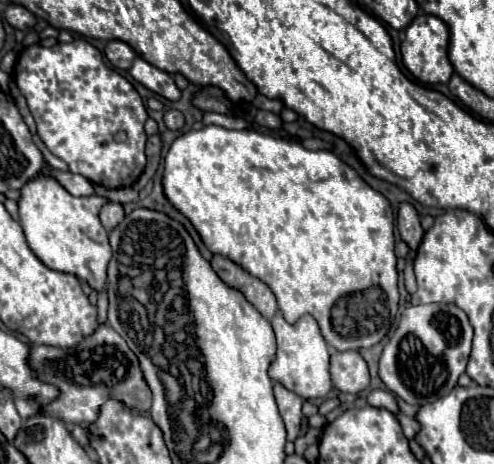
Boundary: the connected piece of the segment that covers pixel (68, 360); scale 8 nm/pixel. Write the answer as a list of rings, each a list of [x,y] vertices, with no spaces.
[[[108,324],[98,326],[94,334],[86,336],[72,348],[56,348],[36,344],[30,346],[28,366],[32,374],[60,390],[60,396],[42,406],[42,412],[60,418],[64,424],[90,424],[96,420],[100,406],[108,398],[116,398],[138,412],[148,412],[152,406],[152,392],[140,374],[140,366],[122,336],[110,330]]]

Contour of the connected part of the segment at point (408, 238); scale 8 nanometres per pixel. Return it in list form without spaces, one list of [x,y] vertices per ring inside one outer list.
[[[402,202],[402,204],[400,204],[400,210],[398,210],[398,230],[400,230],[402,240],[404,240],[412,250],[416,250],[418,244],[422,242],[424,230],[422,230],[422,226],[420,226],[418,212],[416,212],[414,206],[408,204],[408,202]]]

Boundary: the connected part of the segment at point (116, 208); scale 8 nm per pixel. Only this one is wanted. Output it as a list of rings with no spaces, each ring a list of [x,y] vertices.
[[[108,202],[102,206],[100,210],[100,220],[104,224],[106,230],[112,230],[112,226],[116,226],[116,222],[120,222],[120,218],[124,218],[124,210],[120,204],[114,204],[114,202]]]

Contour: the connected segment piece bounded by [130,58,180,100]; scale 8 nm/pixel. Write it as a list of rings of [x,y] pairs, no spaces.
[[[142,58],[134,60],[134,64],[130,68],[130,74],[132,74],[132,78],[136,82],[140,82],[148,90],[152,90],[152,92],[156,92],[156,94],[160,94],[160,96],[164,96],[168,100],[178,100],[180,98],[180,90],[176,88],[172,76],[162,72],[162,70],[158,70],[156,66],[148,64]]]

